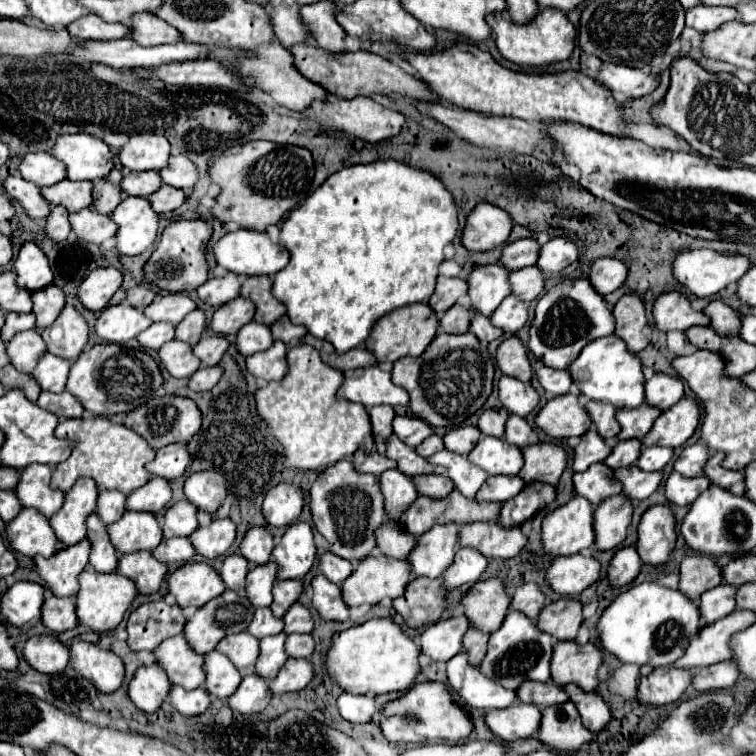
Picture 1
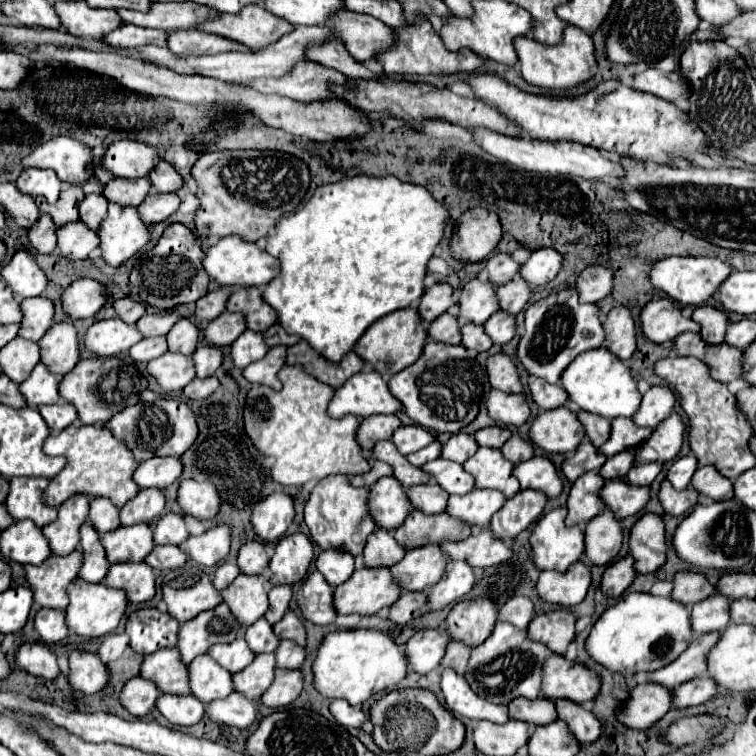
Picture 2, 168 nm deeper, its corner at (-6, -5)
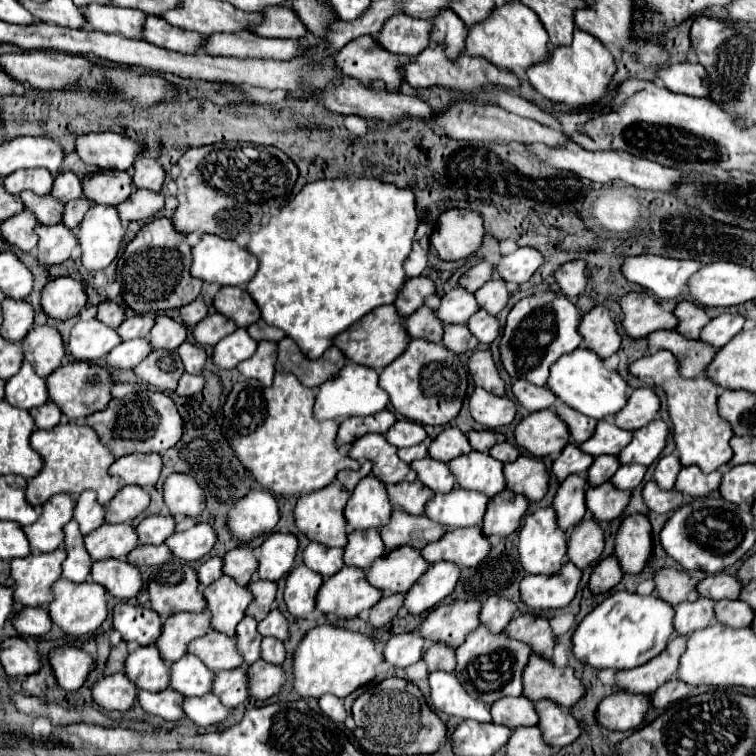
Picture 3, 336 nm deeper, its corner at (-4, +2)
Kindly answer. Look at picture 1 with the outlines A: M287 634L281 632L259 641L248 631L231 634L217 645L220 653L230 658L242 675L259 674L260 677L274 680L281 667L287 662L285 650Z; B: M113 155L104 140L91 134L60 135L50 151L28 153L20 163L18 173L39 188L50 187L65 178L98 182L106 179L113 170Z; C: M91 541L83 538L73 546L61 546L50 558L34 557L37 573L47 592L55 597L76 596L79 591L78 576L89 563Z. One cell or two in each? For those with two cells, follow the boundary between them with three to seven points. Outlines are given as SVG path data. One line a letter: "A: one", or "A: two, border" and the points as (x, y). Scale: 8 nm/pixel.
A: two, border (260, 641), (259, 653), (253, 671)
B: two, border (50, 150), (66, 167), (65, 173), (67, 177)
C: one

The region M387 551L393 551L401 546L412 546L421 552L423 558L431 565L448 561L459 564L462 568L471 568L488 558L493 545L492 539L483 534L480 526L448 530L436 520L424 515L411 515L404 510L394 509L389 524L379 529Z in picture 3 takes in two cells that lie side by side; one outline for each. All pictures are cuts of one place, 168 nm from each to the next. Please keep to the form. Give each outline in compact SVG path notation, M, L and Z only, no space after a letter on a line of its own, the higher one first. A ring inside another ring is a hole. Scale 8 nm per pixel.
M394 509L389 524L384 525L379 532L387 551L405 545L420 551L427 544L441 539L448 529L428 516L411 515L404 510Z
M480 526L457 528L421 549L421 555L431 565L448 561L462 568L471 568L488 558L493 542L483 534Z

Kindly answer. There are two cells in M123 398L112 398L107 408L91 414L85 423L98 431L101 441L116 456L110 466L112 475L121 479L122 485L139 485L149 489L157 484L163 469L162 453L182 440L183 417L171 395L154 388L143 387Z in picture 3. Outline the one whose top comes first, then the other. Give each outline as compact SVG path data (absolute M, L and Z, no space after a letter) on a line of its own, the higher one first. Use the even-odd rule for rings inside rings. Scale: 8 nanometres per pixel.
M143 387L123 398L112 398L107 408L91 414L85 423L98 431L101 441L111 448L116 457L136 453L164 453L182 440L183 417L171 395L154 388Z
M152 452L116 457L108 472L118 476L122 485L139 485L149 489L159 481L162 469L162 453Z

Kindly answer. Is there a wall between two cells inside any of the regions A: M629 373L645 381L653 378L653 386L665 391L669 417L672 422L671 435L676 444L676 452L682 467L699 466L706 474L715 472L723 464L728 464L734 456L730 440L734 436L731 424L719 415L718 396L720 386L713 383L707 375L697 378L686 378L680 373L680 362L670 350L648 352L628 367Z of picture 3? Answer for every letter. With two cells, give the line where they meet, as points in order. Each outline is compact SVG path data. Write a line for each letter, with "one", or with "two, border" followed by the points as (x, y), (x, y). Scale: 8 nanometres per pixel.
A: one

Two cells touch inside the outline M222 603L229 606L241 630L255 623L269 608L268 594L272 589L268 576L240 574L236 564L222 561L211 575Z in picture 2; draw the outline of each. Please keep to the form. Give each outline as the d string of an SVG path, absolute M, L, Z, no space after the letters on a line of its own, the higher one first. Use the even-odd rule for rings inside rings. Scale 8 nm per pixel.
M222 561L216 571L214 571L214 574L211 575L211 578L214 587L220 592L225 590L225 587L230 585L239 574L239 567L236 564Z
M239 574L219 595L243 630L265 615L269 608L268 594L271 589L267 575Z

